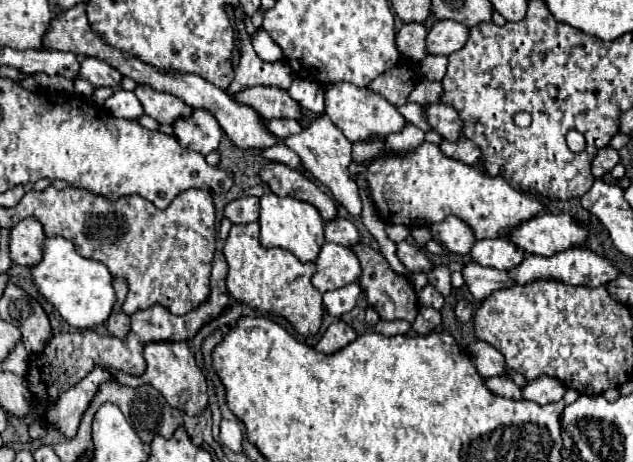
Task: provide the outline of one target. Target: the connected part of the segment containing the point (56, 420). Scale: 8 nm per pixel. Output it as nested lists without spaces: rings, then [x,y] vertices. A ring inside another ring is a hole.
[[[99,366],[93,372],[89,372],[75,388],[63,392],[63,396],[59,396],[59,404],[47,410],[49,424],[57,428],[61,434],[65,434],[67,438],[73,438],[79,428],[79,420],[83,412],[89,408],[91,400],[95,398],[103,382],[115,382],[115,378],[107,372],[107,368]]]

